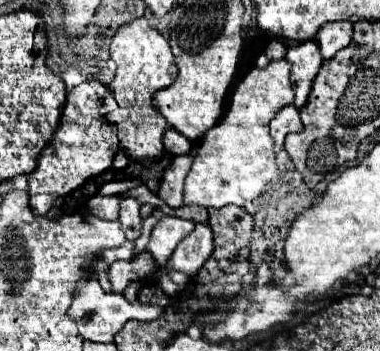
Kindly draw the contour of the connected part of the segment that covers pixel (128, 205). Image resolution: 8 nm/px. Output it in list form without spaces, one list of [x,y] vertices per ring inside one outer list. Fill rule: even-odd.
[[[122,199],[120,201],[120,225],[128,239],[140,237],[142,219],[140,219],[140,207],[142,203],[138,199]]]

